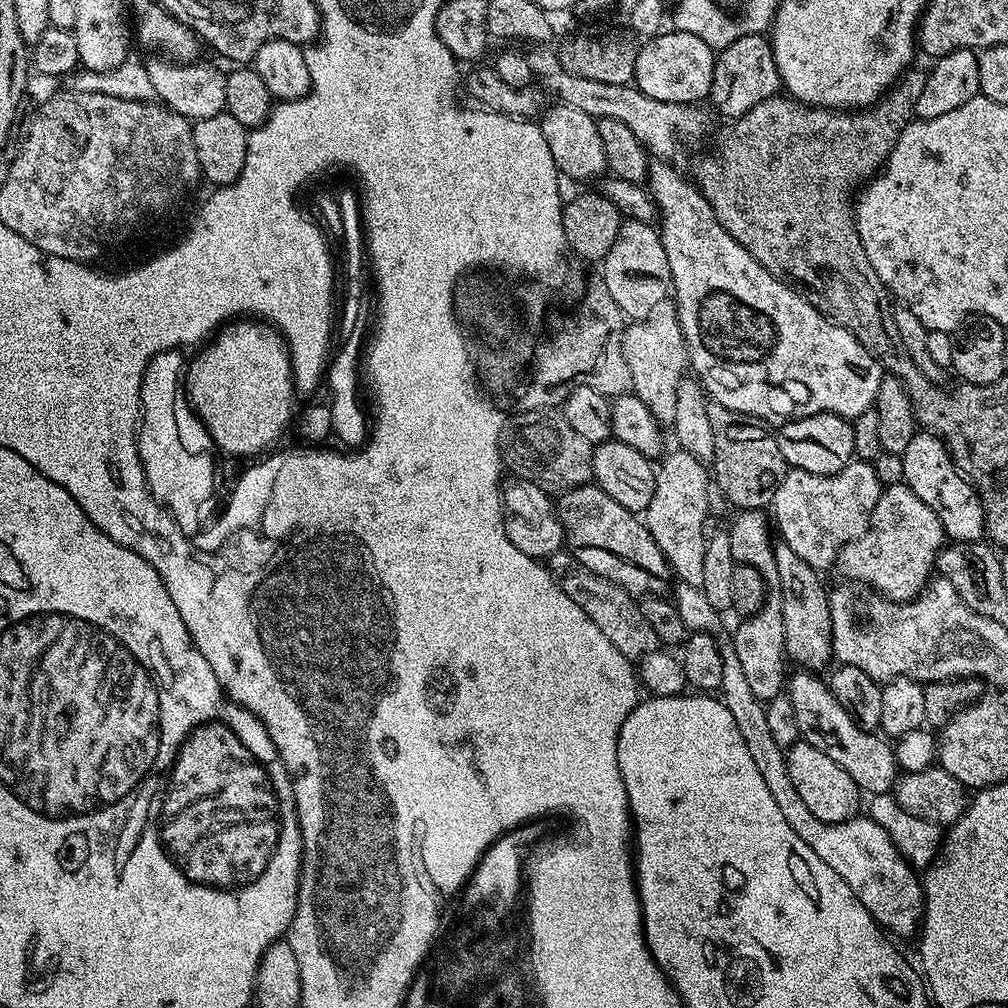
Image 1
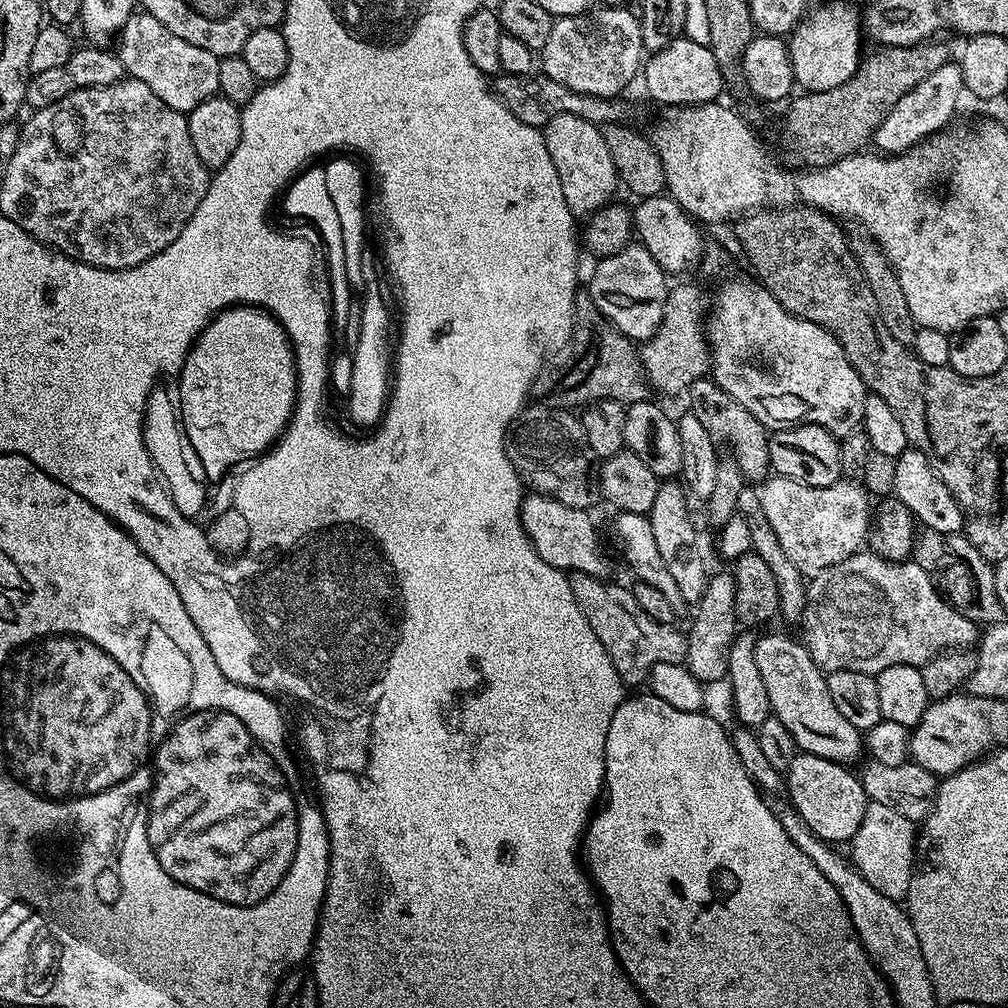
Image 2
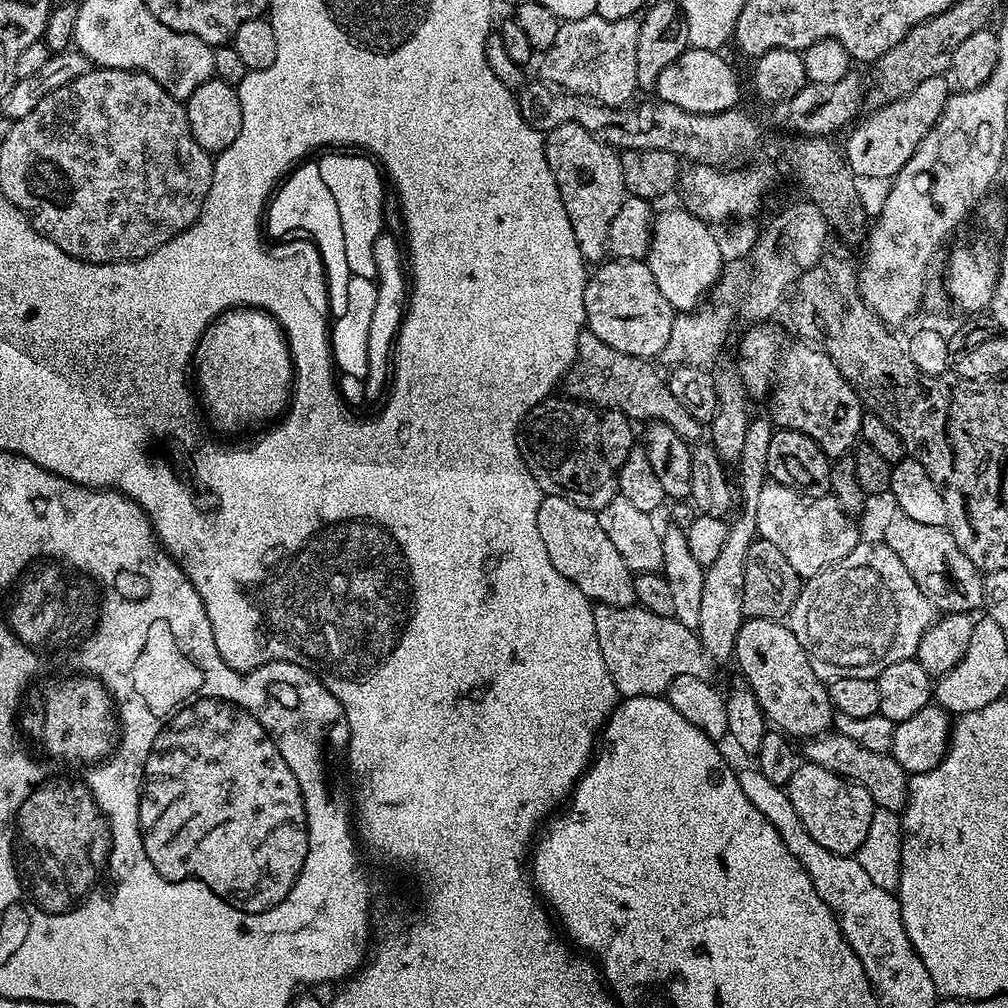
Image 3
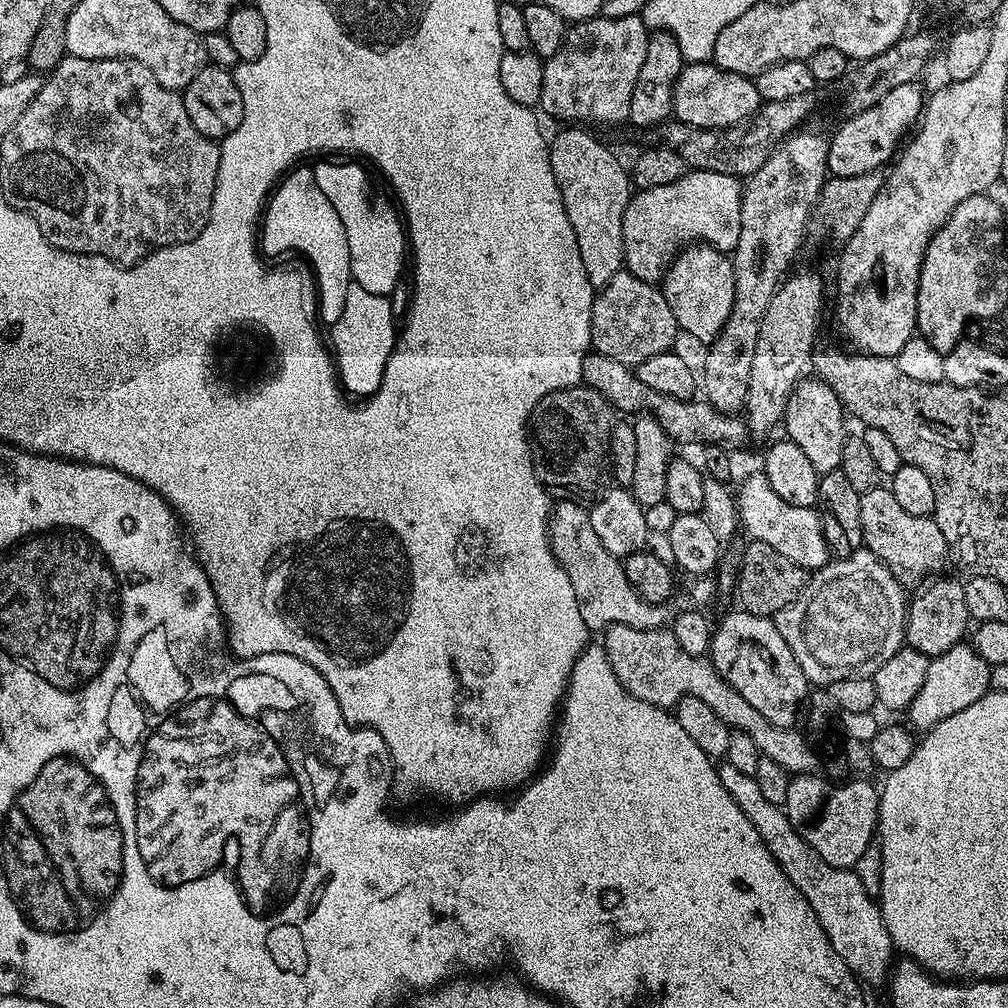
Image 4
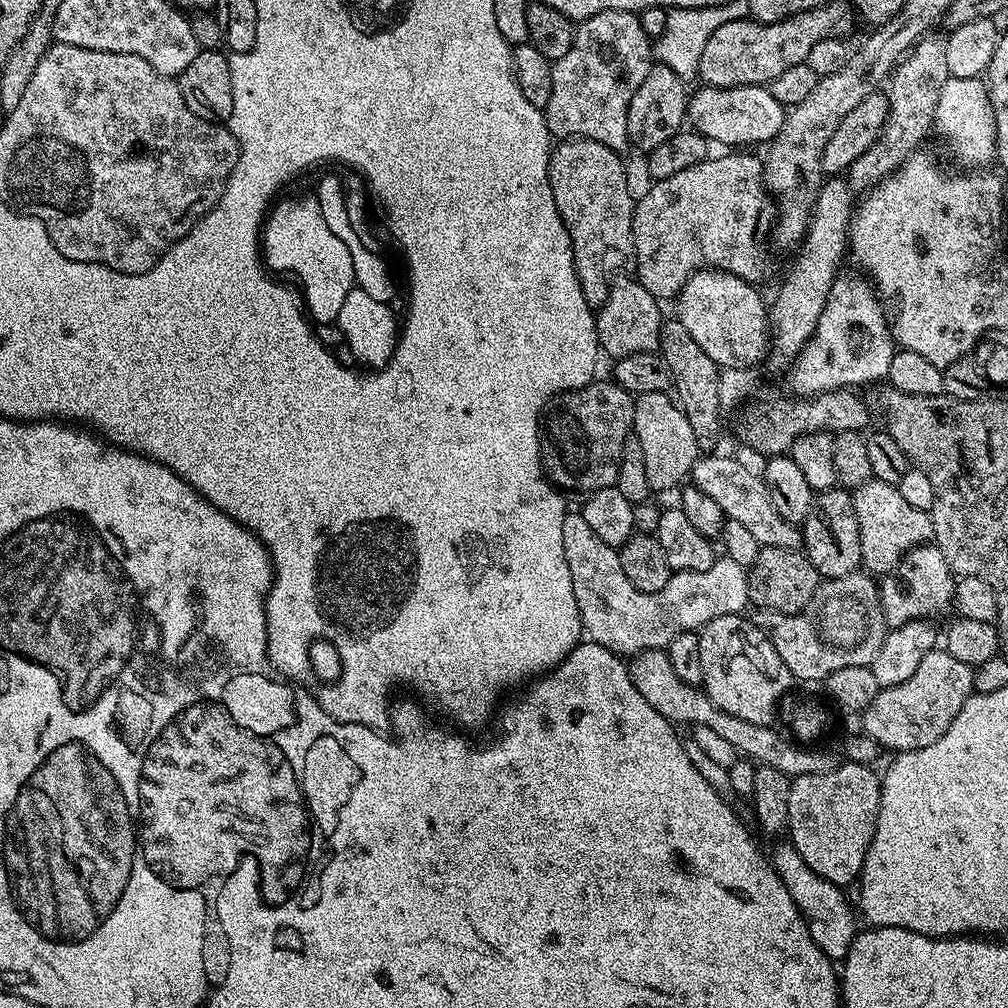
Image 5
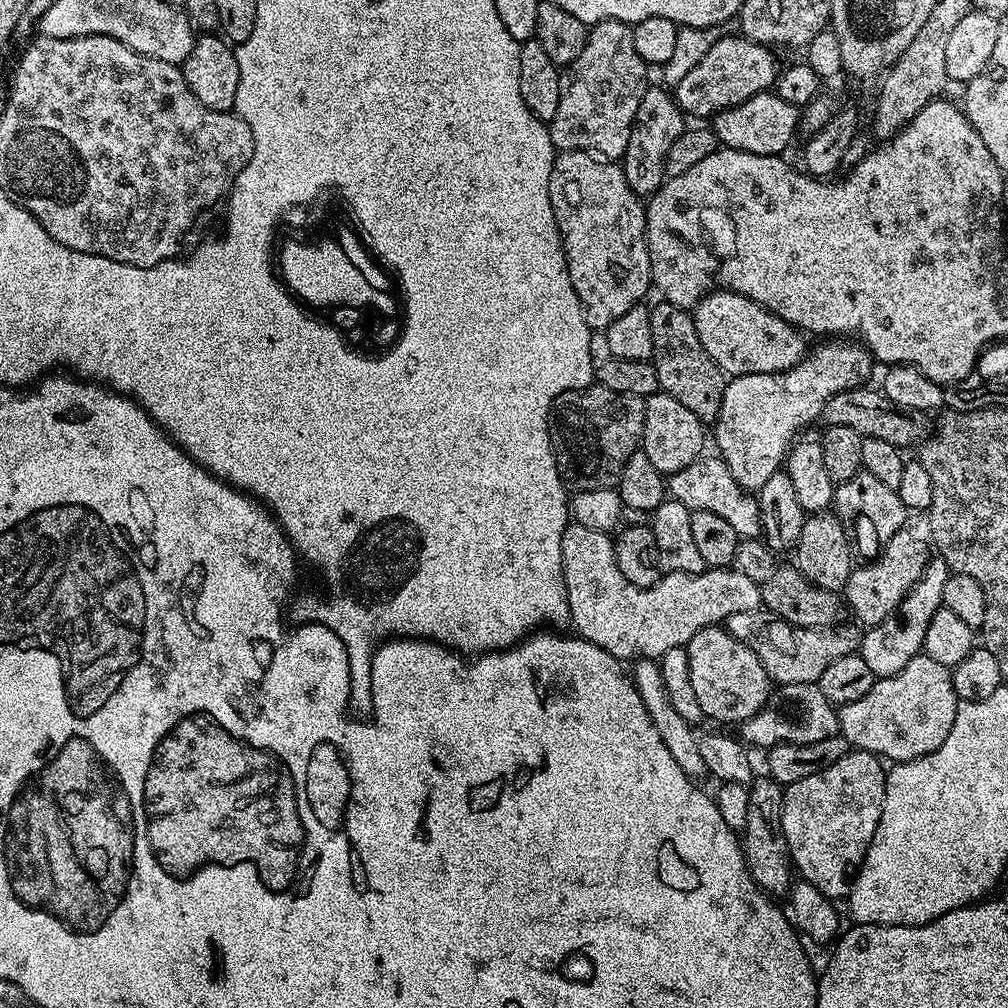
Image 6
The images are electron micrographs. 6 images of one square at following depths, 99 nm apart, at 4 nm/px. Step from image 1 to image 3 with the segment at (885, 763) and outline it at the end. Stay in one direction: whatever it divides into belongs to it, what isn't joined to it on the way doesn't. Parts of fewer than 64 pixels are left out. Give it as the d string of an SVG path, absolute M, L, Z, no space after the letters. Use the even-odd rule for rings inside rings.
M762 618L745 619L736 638L734 664L740 667L737 668L739 675L754 690L765 717L779 731L792 738L811 738L825 735L832 728L834 709L828 701L825 681L814 674L810 658L806 658L806 650L802 650L802 642L794 638L787 623Z

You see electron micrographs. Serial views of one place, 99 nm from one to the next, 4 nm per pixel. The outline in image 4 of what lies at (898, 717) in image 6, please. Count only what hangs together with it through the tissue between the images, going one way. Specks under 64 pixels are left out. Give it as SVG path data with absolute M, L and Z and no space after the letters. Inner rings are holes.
M968 642L954 645L950 650L946 650L946 654L931 657L926 670L926 682L922 682L918 698L914 698L914 702L906 710L906 717L908 716L909 720L907 723L913 729L927 730L942 722L942 718L950 718L950 714L958 714L958 710L974 706L974 702L981 700L990 691L991 673L989 664Z

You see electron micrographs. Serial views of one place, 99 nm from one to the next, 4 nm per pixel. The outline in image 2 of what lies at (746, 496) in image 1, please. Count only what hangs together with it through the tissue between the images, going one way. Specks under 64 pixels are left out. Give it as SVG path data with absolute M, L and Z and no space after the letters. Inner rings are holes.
M705 378L696 380L689 386L686 399L687 407L706 426L706 434L710 434L717 445L724 444L727 451L738 462L740 473L744 475L745 481L760 482L769 475L770 472L770 450L768 449L769 429L750 410L746 410L728 392L716 385L715 380Z

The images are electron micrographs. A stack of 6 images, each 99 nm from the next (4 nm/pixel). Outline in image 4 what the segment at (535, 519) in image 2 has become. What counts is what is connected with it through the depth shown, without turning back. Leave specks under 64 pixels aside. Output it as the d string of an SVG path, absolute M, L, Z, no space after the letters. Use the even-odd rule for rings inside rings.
M560 498L557 504L555 501L551 505L548 518L548 540L552 543L552 553L558 558L558 562L564 567L570 578L570 586L574 586L574 594L578 598L585 629L603 630L612 624L634 626L638 630L665 627L665 609L658 604L647 604L634 590L634 586L630 586L630 582L626 582L621 557L610 554L610 550L606 550L606 546L602 546L602 542L598 542L598 534L594 534L594 526L590 526L589 509L583 508L580 504L583 503L572 498Z

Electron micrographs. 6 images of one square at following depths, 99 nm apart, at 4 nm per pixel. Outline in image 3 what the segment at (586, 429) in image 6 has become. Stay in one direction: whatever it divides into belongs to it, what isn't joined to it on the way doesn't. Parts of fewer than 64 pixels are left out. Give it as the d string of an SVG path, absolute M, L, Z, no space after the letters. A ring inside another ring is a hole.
M549 398L524 415L516 438L520 457L541 493L561 496L566 502L574 502L574 506L599 514L618 495L616 472L602 458L596 433L597 413L579 400L563 399Z

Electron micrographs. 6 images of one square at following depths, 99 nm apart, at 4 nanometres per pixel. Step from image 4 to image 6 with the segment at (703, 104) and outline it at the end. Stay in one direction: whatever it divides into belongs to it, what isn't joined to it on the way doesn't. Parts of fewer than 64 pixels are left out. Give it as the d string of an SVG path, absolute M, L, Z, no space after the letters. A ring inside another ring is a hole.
M775 91L759 92L754 98L738 106L717 112L710 127L716 133L717 141L725 148L742 150L750 154L779 156L787 153L788 143L798 136L801 109L786 102Z

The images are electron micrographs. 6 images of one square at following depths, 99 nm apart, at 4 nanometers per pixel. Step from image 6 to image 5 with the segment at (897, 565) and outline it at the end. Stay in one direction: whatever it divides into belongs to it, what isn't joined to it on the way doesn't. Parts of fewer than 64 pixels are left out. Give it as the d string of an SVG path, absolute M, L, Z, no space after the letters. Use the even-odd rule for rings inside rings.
M935 542L919 544L910 549L898 562L895 570L887 573L878 584L885 625L897 628L909 624L911 620L927 621L932 618L928 616L940 616L947 608L949 611L953 607L956 581L952 567Z

